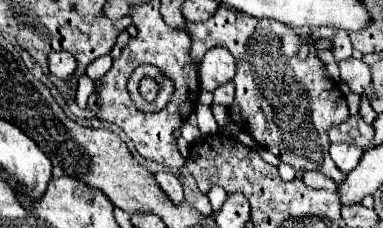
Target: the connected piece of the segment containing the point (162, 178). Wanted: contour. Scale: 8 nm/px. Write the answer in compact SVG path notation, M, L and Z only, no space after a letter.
M159 171L159 173L155 173L155 179L173 201L177 201L177 203L183 201L183 187L173 171Z

